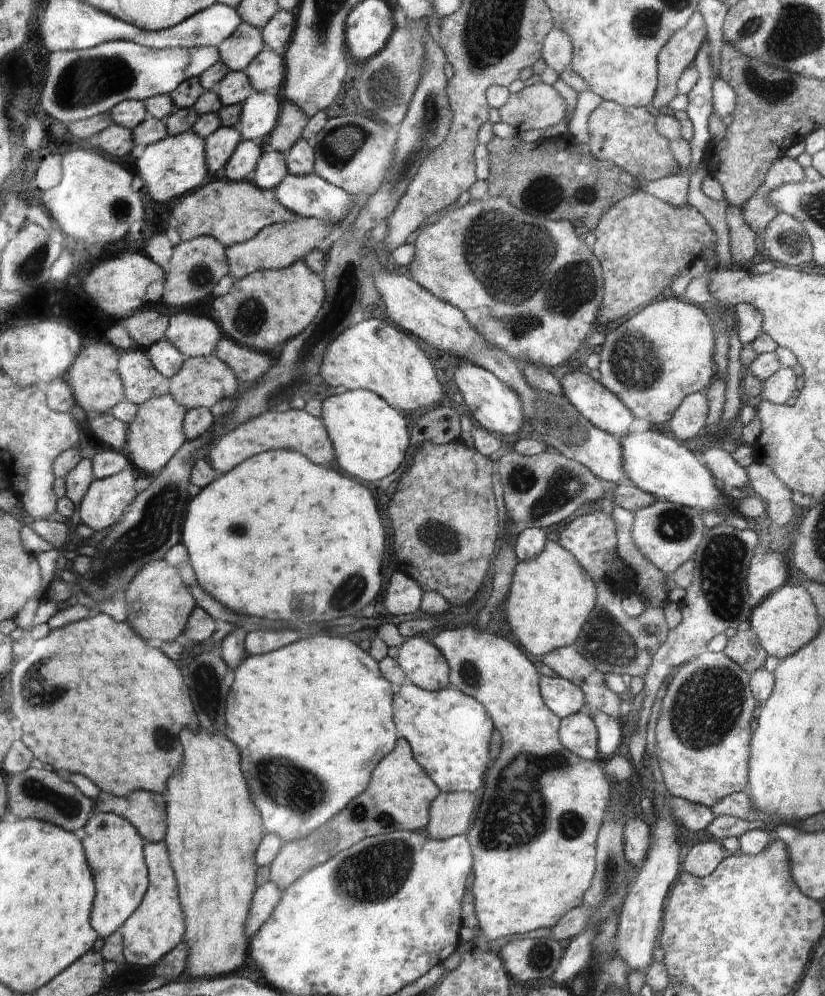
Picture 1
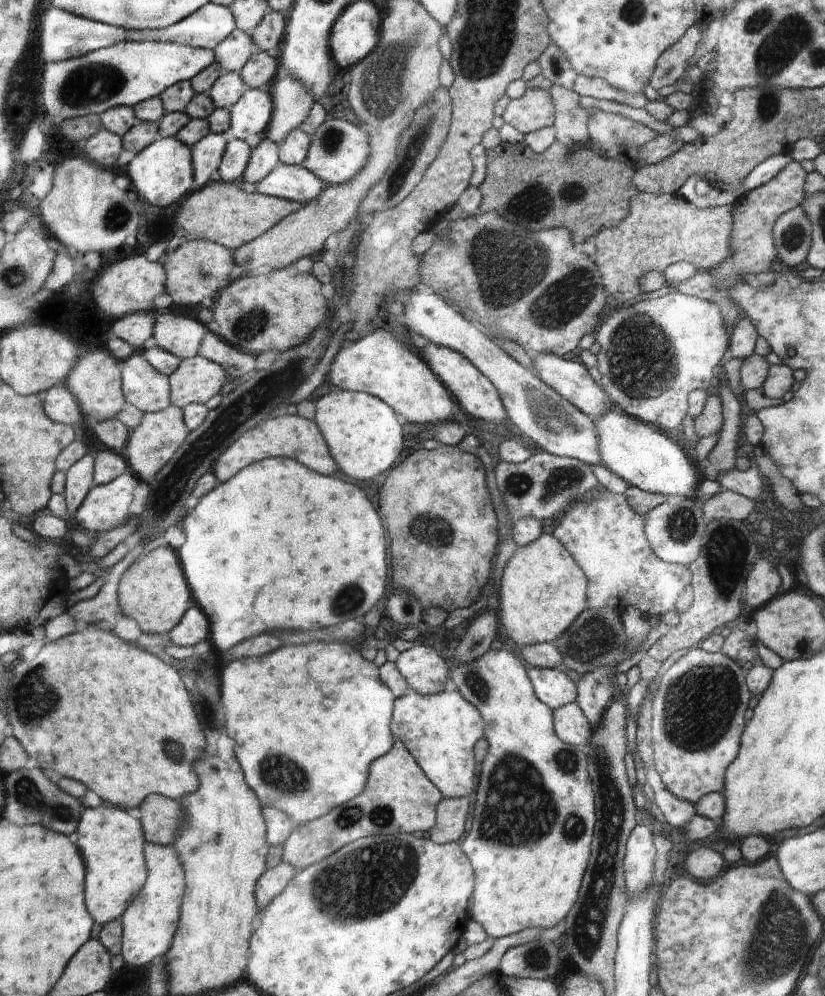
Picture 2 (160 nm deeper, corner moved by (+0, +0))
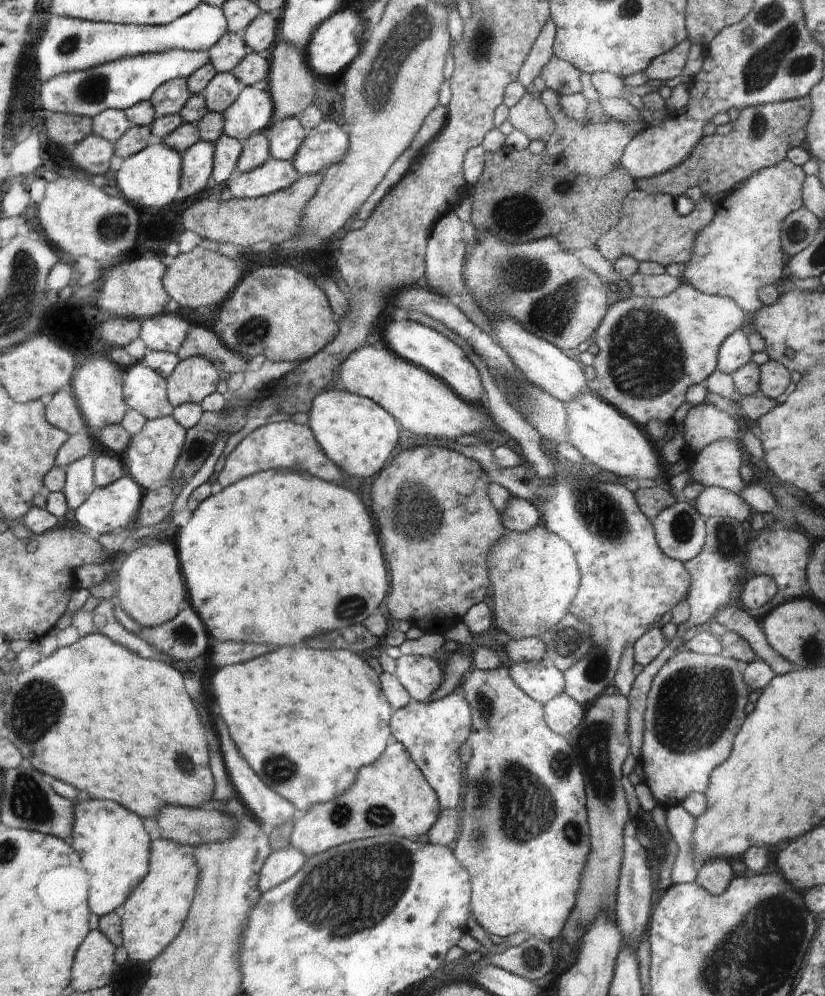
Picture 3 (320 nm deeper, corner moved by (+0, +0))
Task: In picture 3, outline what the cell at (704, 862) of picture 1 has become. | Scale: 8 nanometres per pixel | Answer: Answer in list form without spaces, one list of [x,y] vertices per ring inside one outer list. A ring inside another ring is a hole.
[[[706,859],[697,865],[695,882],[713,895],[721,895],[731,883],[735,874],[731,862],[726,859]]]

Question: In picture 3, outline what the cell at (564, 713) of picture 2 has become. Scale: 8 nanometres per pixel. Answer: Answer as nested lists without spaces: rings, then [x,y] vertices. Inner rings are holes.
[[[564,693],[554,697],[544,705],[544,718],[547,725],[556,734],[564,735],[568,738],[569,734],[580,724],[584,716],[585,709],[579,702],[570,698]]]

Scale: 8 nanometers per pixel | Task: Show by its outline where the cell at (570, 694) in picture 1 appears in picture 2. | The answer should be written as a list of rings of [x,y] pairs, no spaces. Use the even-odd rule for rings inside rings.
[[[560,667],[530,668],[530,679],[537,697],[554,711],[559,706],[575,702],[578,697],[577,684]]]

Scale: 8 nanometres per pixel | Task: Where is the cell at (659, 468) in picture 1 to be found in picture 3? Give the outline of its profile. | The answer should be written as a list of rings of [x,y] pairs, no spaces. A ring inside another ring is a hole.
[[[591,392],[571,401],[564,401],[563,404],[567,408],[567,418],[570,419],[570,429],[567,430],[570,435],[569,443],[578,448],[586,462],[618,476],[639,476],[652,480],[662,474],[658,456],[646,434],[630,420],[626,420],[616,406],[596,400]]]

